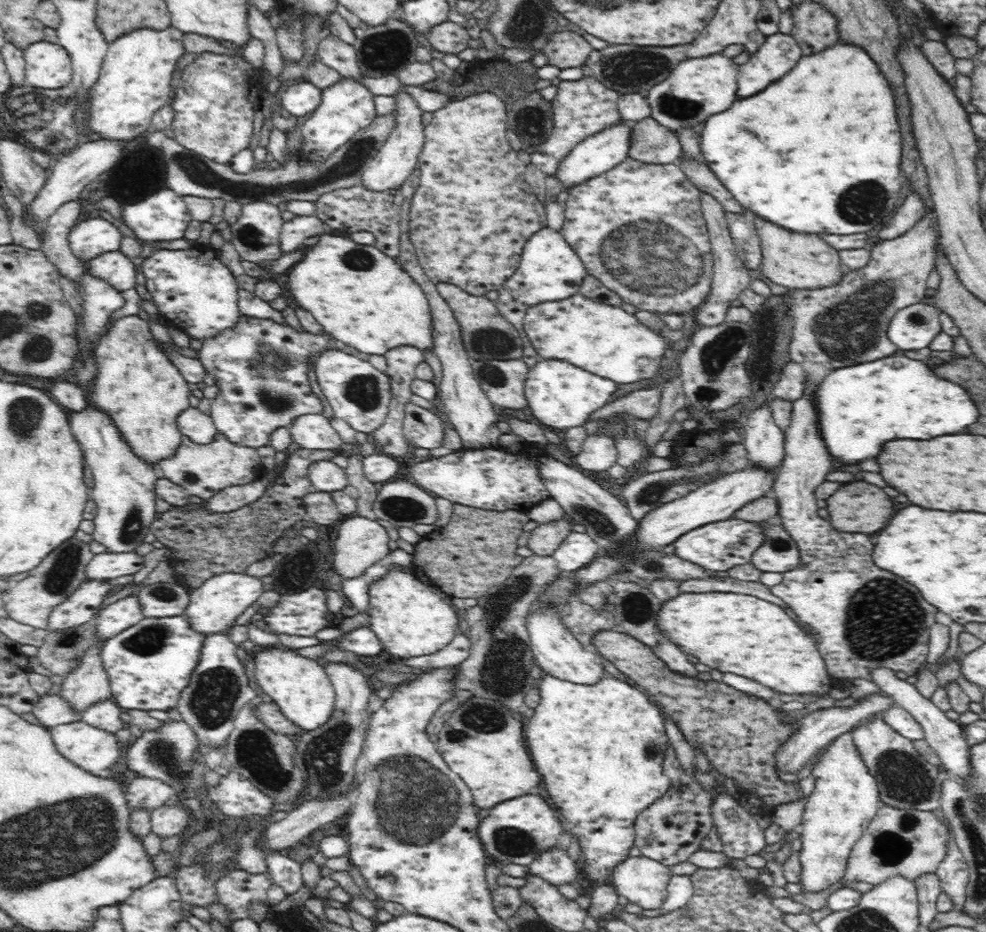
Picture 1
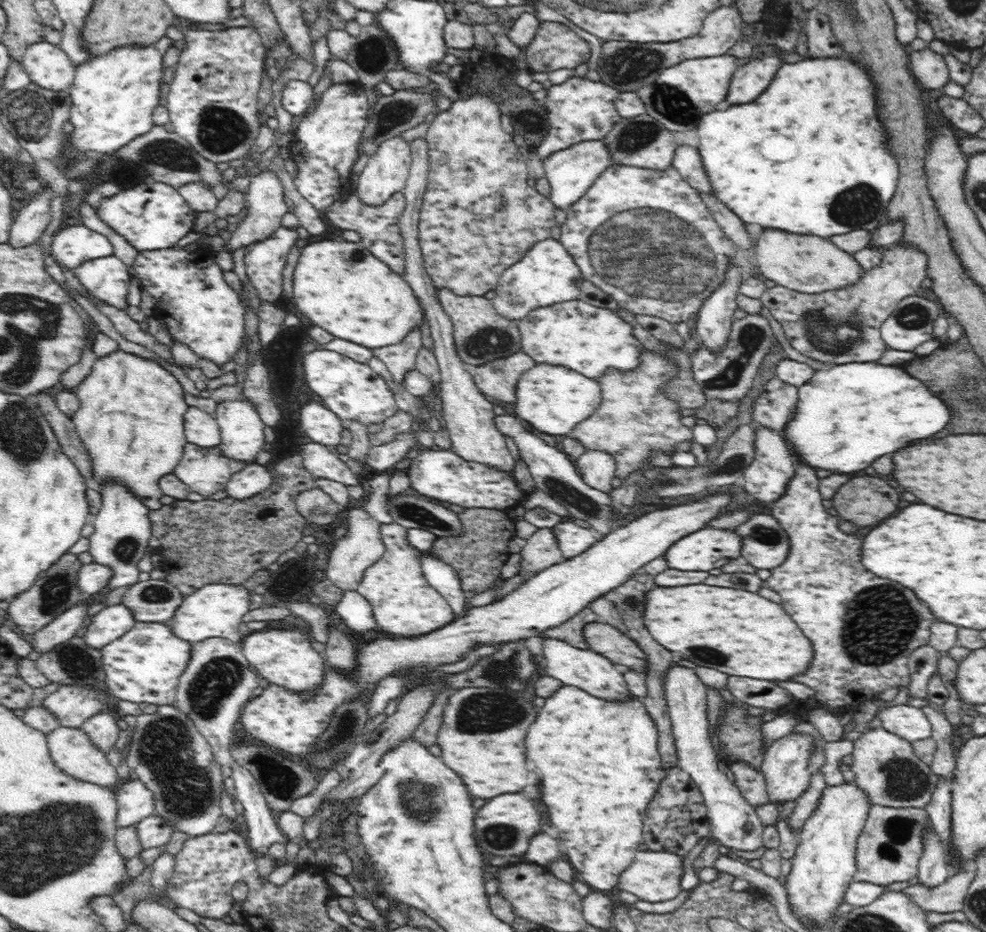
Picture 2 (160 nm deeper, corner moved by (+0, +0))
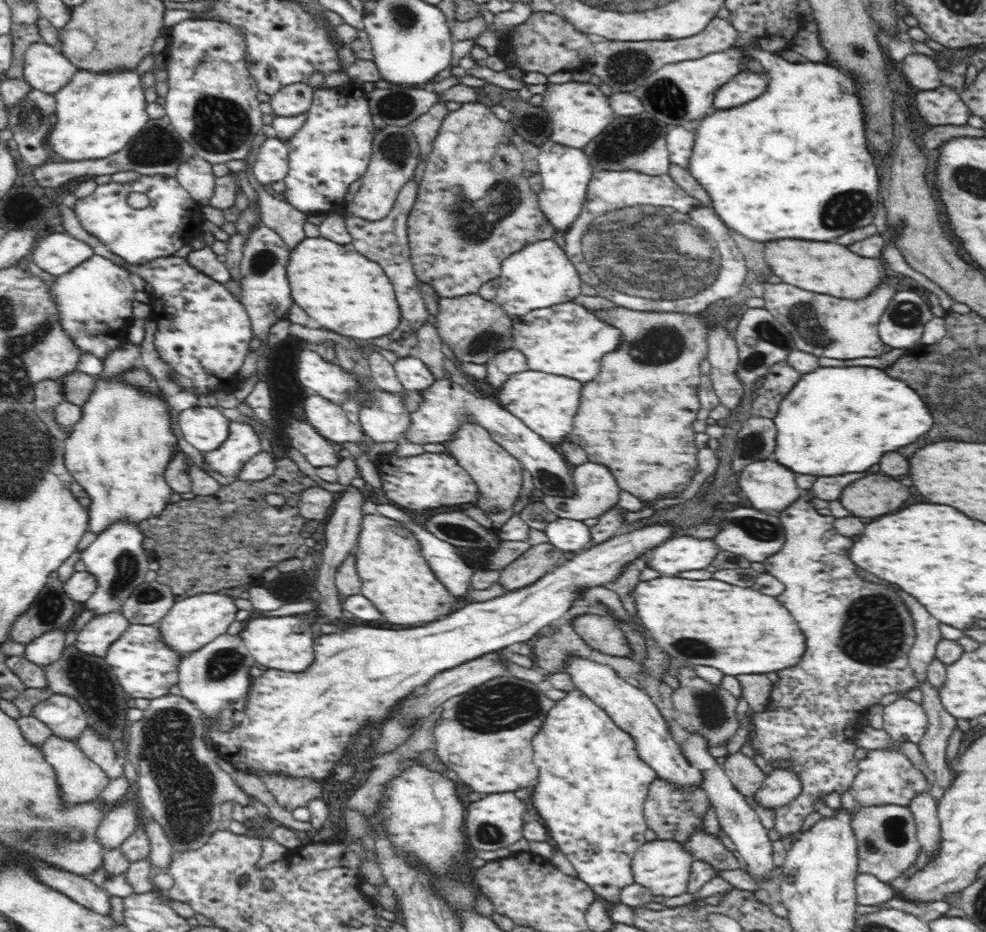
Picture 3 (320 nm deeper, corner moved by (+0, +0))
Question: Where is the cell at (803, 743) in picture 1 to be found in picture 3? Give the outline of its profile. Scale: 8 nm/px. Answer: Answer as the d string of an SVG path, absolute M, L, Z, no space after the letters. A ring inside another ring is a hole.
M770 762L773 771L766 775L762 786L753 794L754 800L762 808L782 808L792 802L802 790L795 772L785 762Z

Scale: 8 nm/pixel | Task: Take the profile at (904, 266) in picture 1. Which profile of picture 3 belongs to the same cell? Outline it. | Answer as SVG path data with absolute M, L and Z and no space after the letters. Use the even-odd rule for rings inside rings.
M899 275L896 277L886 276L884 282L876 290L872 290L868 298L860 298L860 300L848 300L805 291L785 282L763 283L765 289L763 298L765 308L790 332L792 340L796 343L796 349L818 358L836 360L870 358L870 356L881 356L890 349L880 340L876 326L897 291Z

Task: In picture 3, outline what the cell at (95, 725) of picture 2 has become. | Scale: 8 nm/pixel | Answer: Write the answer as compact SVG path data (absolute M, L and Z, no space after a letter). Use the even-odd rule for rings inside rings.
M89 726L78 737L77 745L90 760L93 760L107 774L108 778L114 780L124 775L123 765L116 764L116 753L112 742L107 738L102 738Z

